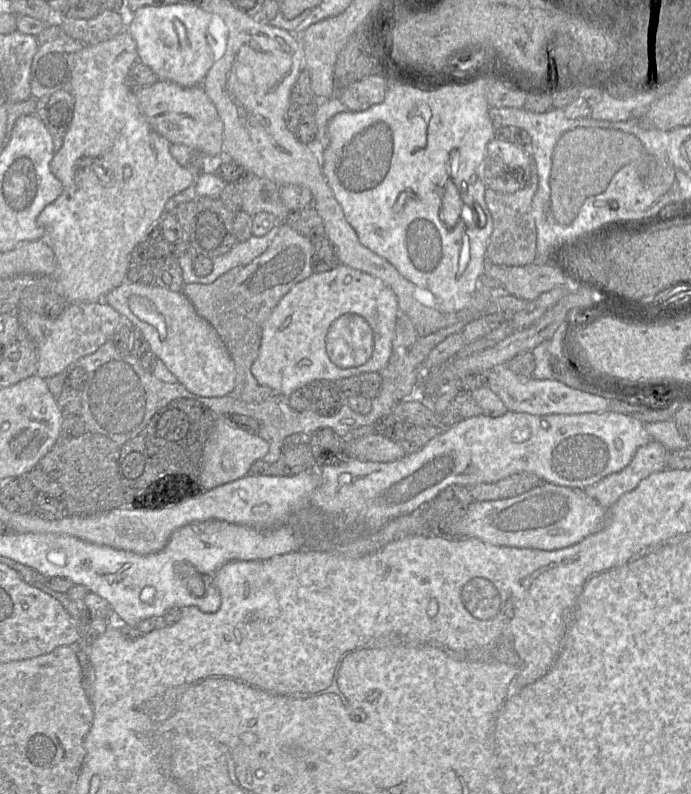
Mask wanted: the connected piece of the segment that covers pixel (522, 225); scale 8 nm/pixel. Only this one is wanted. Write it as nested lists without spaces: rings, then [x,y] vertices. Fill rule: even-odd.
[[[530,167],[524,177],[523,189],[513,193],[485,190],[485,201],[493,219],[493,232],[486,250],[487,262],[500,266],[524,266],[535,262],[536,226],[532,206],[537,181],[537,170],[532,173]]]

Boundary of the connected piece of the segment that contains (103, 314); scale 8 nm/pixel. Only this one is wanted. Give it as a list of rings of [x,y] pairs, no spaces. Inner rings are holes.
[[[103,301],[68,303],[64,311],[54,319],[26,309],[18,309],[15,315],[36,344],[35,375],[42,379],[49,379],[64,373],[80,358],[94,353],[123,323],[122,316]]]

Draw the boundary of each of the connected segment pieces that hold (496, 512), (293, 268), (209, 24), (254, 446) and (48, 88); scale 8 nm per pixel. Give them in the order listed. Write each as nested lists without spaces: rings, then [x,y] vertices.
[[[544,482],[541,485],[530,489],[527,492],[524,492],[520,495],[498,499],[498,500],[490,500],[490,501],[473,501],[467,508],[466,513],[460,519],[460,521],[456,524],[456,536],[450,537],[474,537],[478,538],[481,541],[484,541],[489,544],[498,545],[498,546],[509,546],[509,547],[518,547],[518,548],[532,548],[532,549],[540,549],[540,550],[557,550],[572,546],[579,541],[583,540],[587,536],[594,534],[600,531],[607,521],[607,509],[600,505],[593,498],[589,497],[584,489],[572,488],[567,486],[556,485],[548,482]]]
[[[280,222],[279,227],[278,227],[278,232],[269,244],[268,248],[266,251],[255,258],[251,263],[244,265],[244,266],[238,266],[235,268],[230,269],[220,277],[218,277],[214,282],[210,284],[203,284],[203,283],[190,283],[190,284],[185,284],[183,287],[183,294],[188,298],[188,300],[192,303],[193,307],[195,308],[196,312],[198,313],[199,316],[204,318],[211,326],[216,330],[220,338],[223,340],[225,343],[231,358],[234,362],[235,365],[235,387],[232,392],[234,397],[245,401],[245,402],[261,402],[273,395],[281,395],[281,394],[275,394],[275,392],[267,387],[267,386],[262,386],[260,385],[255,377],[251,373],[251,366],[255,359],[258,356],[259,348],[260,348],[260,343],[261,343],[261,338],[262,338],[262,333],[263,333],[263,328],[264,325],[269,318],[271,312],[273,309],[276,307],[276,305],[279,303],[281,298],[298,282],[304,280],[305,278],[309,277],[312,273],[312,256],[313,256],[313,242],[305,237],[304,235],[298,233],[296,230],[291,228],[287,222]]]
[[[188,2],[143,6],[127,18],[127,31],[136,43],[138,61],[148,66],[159,80],[183,87],[201,86],[209,69],[227,47],[227,31],[222,20],[202,6]]]
[[[218,417],[197,469],[202,489],[210,490],[248,475],[252,464],[262,459],[268,450],[269,443],[257,434],[238,427],[229,417]]]
[[[61,32],[56,39],[40,44],[31,64],[31,97],[39,99],[60,89],[69,90],[73,57],[84,45],[86,44],[76,41],[64,32]]]

